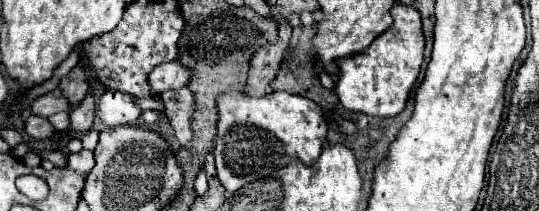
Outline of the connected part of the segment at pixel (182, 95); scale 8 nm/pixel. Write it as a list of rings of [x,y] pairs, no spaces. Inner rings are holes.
[[[186,85],[184,89],[174,89],[174,91],[162,93],[162,101],[164,101],[164,107],[166,107],[166,115],[172,121],[174,135],[176,135],[178,143],[182,147],[190,147],[192,139],[194,139],[190,121],[192,121],[192,113],[194,113],[194,107],[196,107],[190,87]]]

